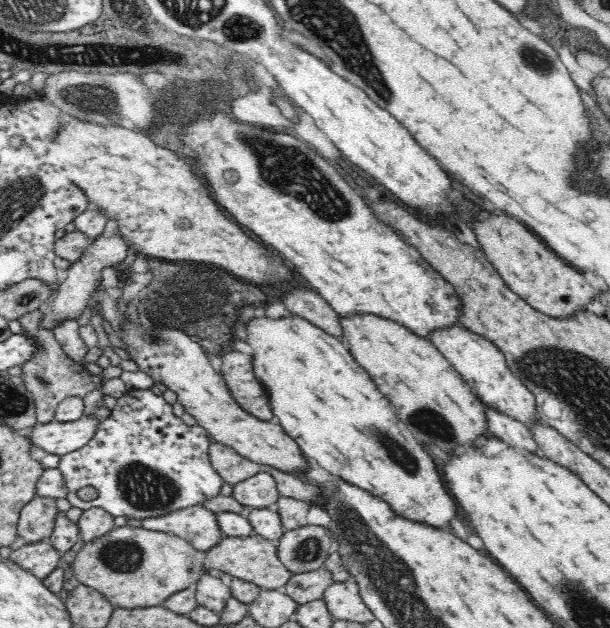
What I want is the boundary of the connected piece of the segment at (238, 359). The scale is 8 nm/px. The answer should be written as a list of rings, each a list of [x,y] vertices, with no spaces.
[[[240,351],[220,355],[222,376],[232,398],[242,410],[263,421],[273,420],[264,389],[253,374],[252,357]]]

